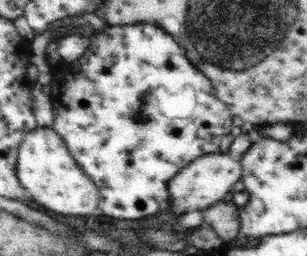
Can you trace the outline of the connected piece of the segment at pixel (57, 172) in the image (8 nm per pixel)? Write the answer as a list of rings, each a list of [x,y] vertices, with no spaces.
[[[51,127],[27,132],[18,147],[16,174],[26,194],[46,210],[66,216],[90,216],[98,208],[99,189],[76,164],[63,138]]]

